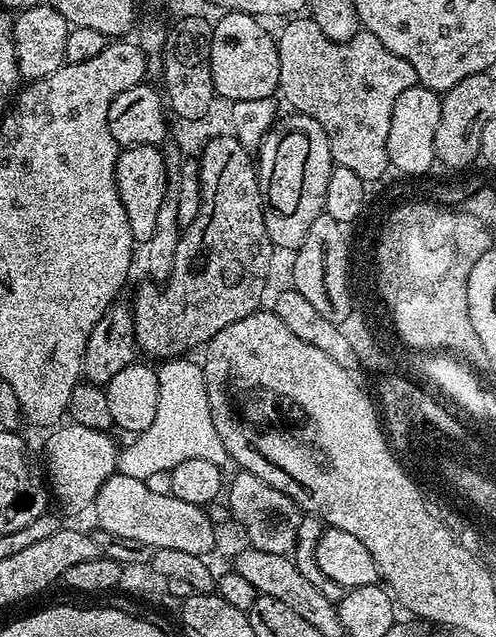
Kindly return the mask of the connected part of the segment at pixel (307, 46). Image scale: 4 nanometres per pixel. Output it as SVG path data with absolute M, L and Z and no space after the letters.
M292 17L281 29L276 39L278 49L278 81L280 82L279 98L292 106L293 112L308 115L326 133L330 141L332 162L337 167L345 167L358 173L366 181L383 180L384 174L390 171L386 153L386 137L390 135L390 113L394 113L394 101L406 93L406 89L417 86L416 74L410 61L402 61L398 53L390 53L374 33L360 30L350 41L330 41L310 17Z

